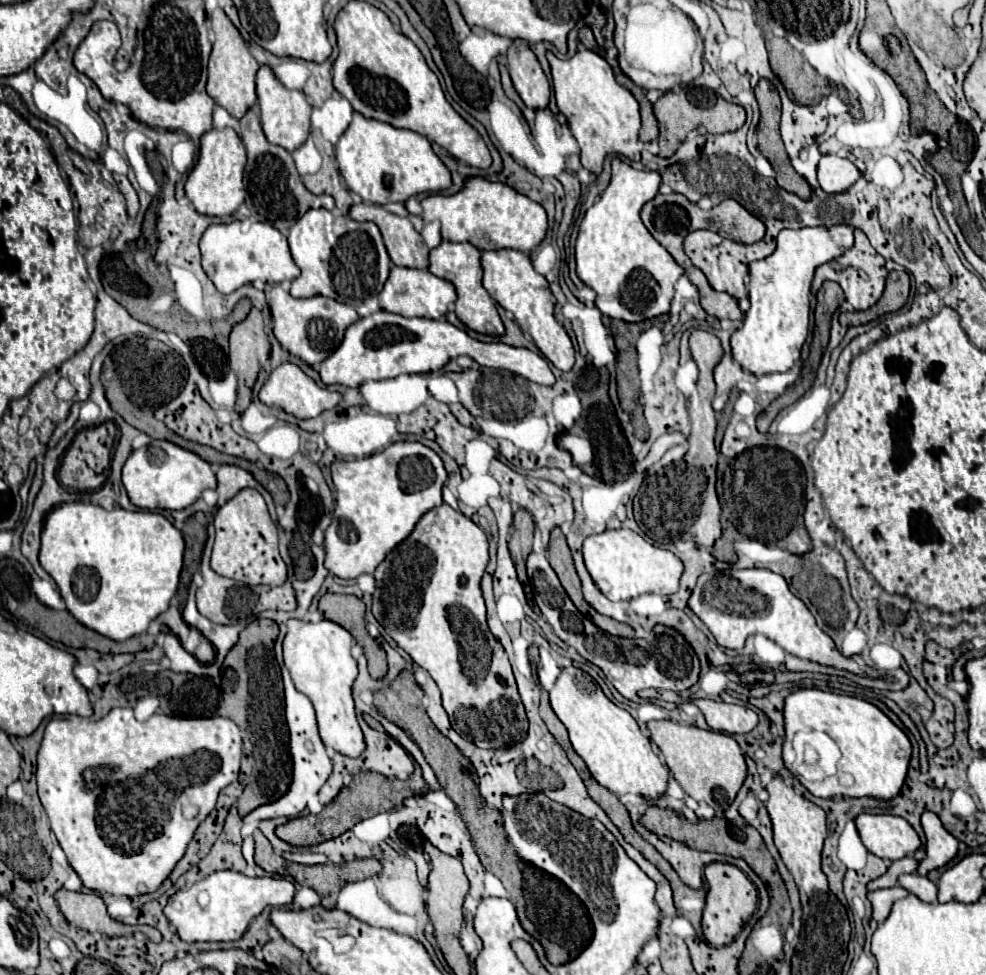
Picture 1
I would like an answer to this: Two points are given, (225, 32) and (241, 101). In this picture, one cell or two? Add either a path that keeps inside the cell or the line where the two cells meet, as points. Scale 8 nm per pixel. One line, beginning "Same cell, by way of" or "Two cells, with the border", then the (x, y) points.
Same cell, by way of (231, 67)

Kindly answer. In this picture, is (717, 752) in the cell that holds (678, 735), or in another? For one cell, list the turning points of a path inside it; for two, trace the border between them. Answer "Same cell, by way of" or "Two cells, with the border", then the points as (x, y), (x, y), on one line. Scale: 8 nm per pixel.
Same cell, by way of (698, 739)

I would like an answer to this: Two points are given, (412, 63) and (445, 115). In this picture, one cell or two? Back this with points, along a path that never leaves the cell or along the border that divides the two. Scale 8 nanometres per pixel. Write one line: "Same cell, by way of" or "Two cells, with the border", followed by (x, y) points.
Same cell, by way of (417, 111)

